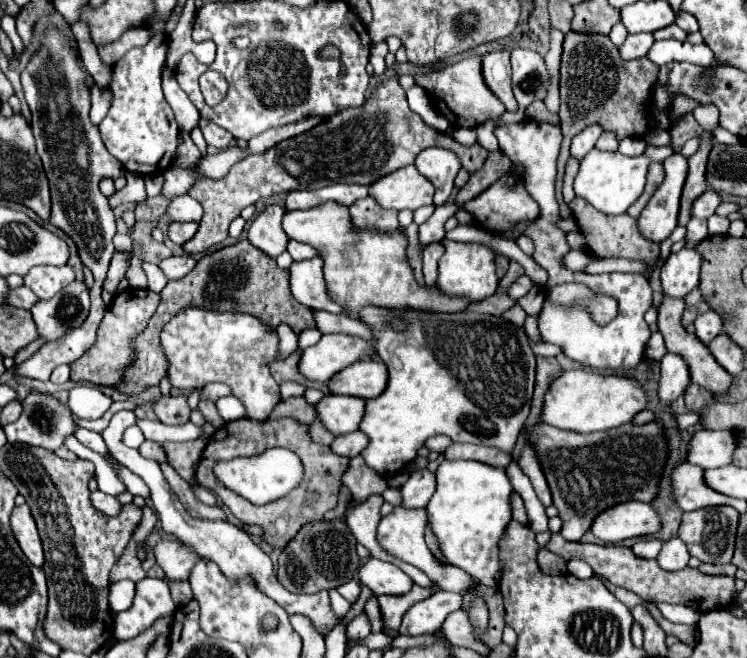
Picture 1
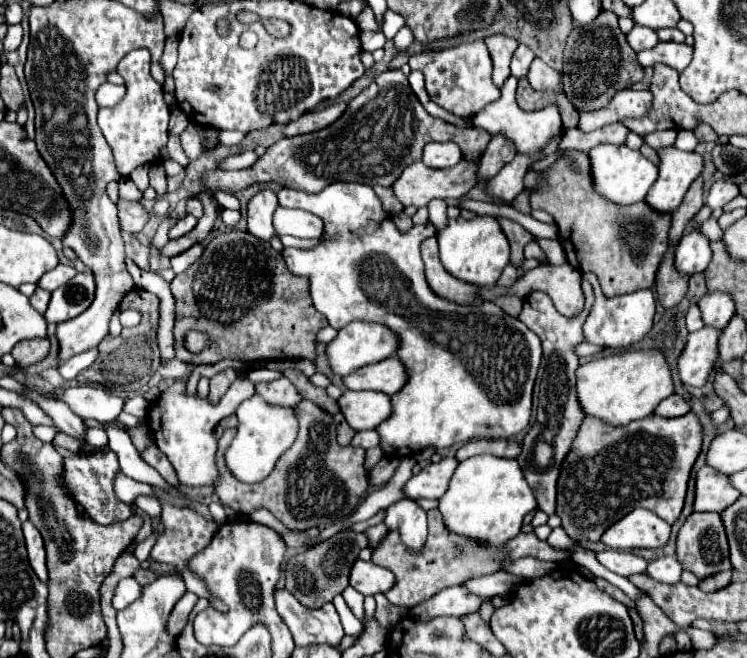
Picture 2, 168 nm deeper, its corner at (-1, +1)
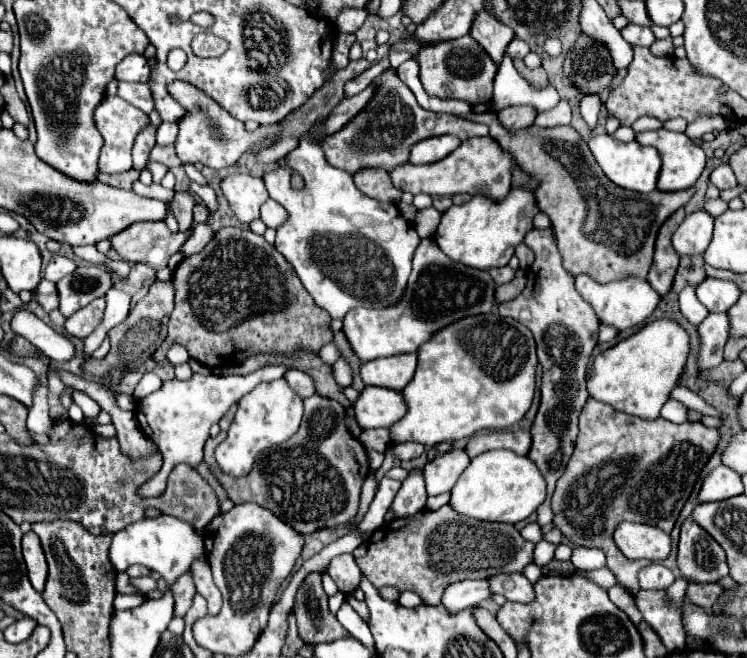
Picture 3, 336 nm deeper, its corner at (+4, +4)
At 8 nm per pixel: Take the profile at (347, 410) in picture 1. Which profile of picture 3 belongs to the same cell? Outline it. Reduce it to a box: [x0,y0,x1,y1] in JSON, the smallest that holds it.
[354,386,408,428]

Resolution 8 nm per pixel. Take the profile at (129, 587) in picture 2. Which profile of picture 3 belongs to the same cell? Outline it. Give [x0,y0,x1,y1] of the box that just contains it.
[114,594,144,610]

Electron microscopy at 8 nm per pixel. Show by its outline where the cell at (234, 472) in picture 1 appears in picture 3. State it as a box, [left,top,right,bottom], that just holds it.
[135,364,288,498]

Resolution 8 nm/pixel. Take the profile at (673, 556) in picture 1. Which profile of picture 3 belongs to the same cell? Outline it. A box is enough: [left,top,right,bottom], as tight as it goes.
[638,564,674,590]

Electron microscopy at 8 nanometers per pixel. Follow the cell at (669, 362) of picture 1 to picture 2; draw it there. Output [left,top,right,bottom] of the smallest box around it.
[677,327,721,385]

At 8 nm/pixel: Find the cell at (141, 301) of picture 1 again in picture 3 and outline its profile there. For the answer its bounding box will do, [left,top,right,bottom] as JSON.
[84,280,174,380]

